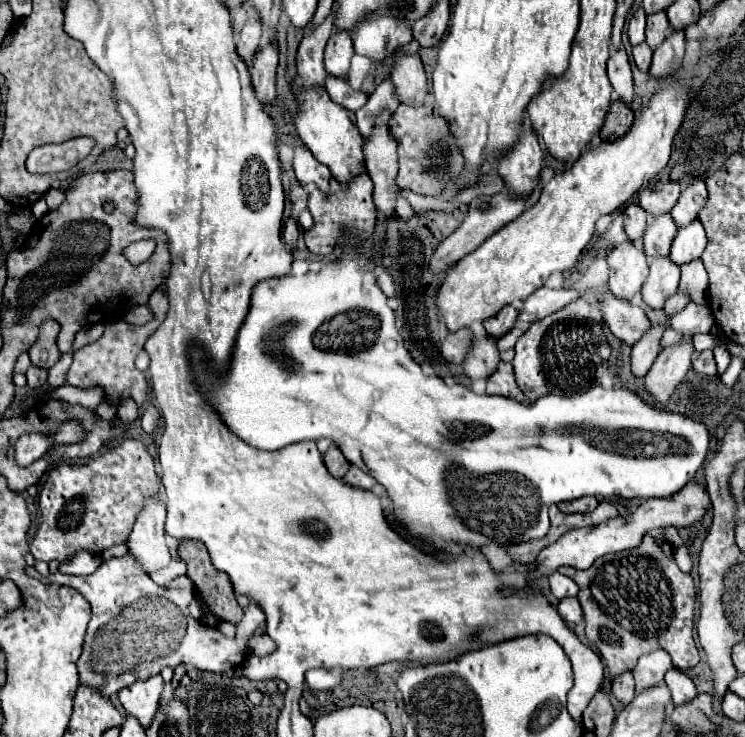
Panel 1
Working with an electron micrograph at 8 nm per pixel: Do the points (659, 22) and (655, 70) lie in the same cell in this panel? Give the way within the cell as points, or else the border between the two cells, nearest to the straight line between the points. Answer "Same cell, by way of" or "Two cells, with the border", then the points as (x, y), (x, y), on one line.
Two cells, with the border (654, 50), (656, 50), (656, 48), (658, 48), (658, 46), (662, 44), (662, 42), (666, 39), (666, 36), (669, 33), (669, 29), (671, 29)

